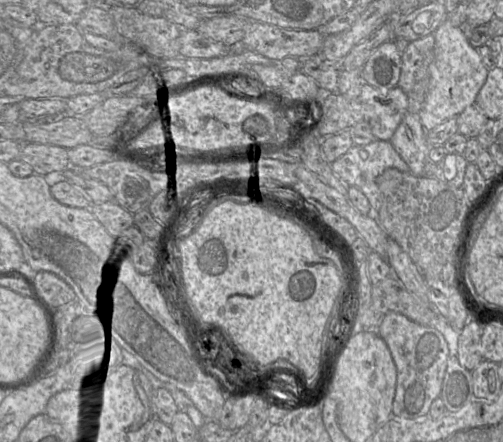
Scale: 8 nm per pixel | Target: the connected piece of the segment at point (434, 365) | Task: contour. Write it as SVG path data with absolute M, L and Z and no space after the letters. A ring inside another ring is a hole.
M390 312L384 316L377 333L388 346L397 372L392 417L398 419L429 417L430 406L439 397L449 358L444 337L437 329L416 323L397 312Z

